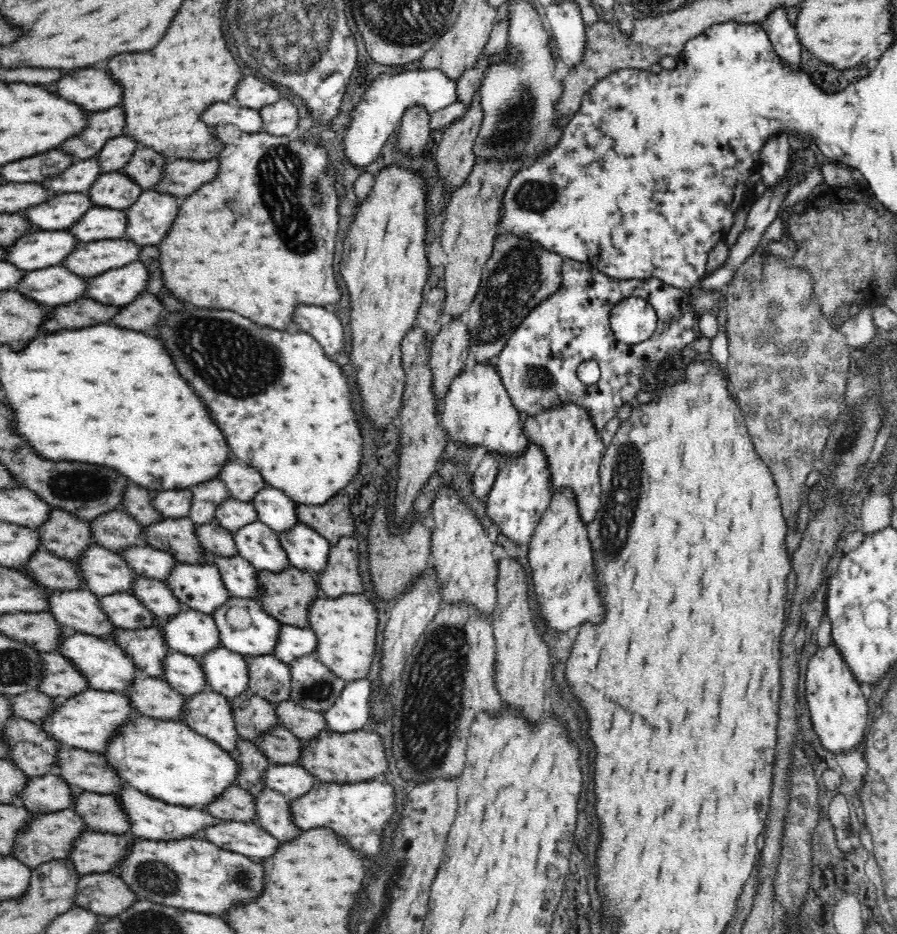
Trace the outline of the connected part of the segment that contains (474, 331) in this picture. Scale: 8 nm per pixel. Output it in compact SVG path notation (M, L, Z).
M499 233L497 235L492 254L483 267L482 280L476 297L466 312L460 316L470 331L470 346L468 348L470 360L475 360L476 364L496 362L496 357L506 346L510 335L520 322L530 314L530 310L536 308L538 304L544 302L548 296L552 296L560 288L563 259L562 256L544 249L532 239L512 233Z

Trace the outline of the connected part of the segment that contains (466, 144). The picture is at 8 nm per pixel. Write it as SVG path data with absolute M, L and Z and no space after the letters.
M476 89L473 101L467 108L467 111L461 116L459 120L450 124L438 143L436 150L434 151L436 156L436 168L437 174L442 181L444 181L444 199L446 204L449 201L451 192L456 190L466 180L466 177L472 172L474 165L476 164L476 155L472 150L474 146L474 140L480 130L480 124L482 124L482 107L480 107L480 93Z

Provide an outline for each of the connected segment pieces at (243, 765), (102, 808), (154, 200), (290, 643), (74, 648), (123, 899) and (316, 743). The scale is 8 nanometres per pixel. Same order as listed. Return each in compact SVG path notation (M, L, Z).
M241 739L236 745L238 748L232 753L240 765L240 774L238 774L236 784L250 794L258 796L266 788L262 776L264 776L264 772L271 762L252 741Z
M75 791L71 808L84 819L89 830L117 835L130 833L130 817L114 795Z
M156 189L143 190L138 200L126 208L126 239L145 247L148 245L159 245L168 230L172 228L172 222L180 210L181 198L168 193L158 192Z
M280 624L279 642L272 655L290 665L300 656L314 654L317 647L318 637L309 627L298 628L297 626Z
M75 632L72 636L65 636L56 650L70 663L74 663L74 667L78 667L78 671L86 677L88 686L104 692L122 693L134 682L134 678L138 678L141 674L136 663L126 655L126 651L122 651L113 642L92 636L92 634Z
M91 873L82 875L76 884L78 907L99 916L118 916L137 902L130 887L113 873Z
M327 729L312 740L301 740L299 764L321 782L340 784L379 780L388 772L388 760L382 736L368 730L338 733Z

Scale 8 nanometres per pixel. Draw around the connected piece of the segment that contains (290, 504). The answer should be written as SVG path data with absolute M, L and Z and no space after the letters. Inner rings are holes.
M264 486L251 503L256 508L258 520L277 533L294 528L294 524L300 521L296 514L297 504L283 490Z

